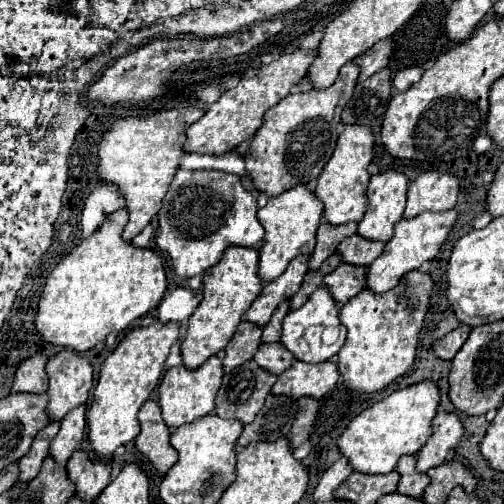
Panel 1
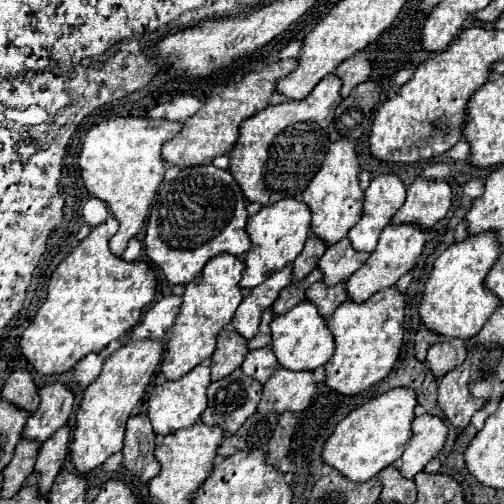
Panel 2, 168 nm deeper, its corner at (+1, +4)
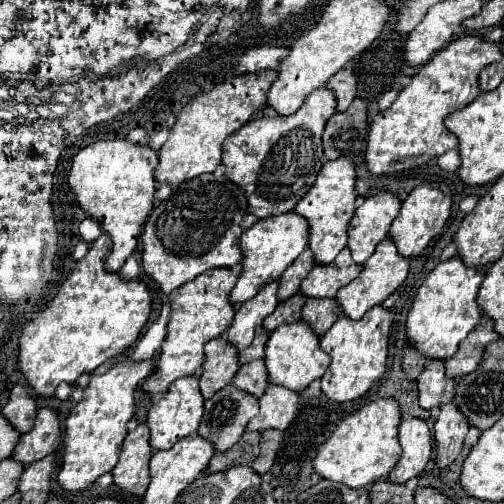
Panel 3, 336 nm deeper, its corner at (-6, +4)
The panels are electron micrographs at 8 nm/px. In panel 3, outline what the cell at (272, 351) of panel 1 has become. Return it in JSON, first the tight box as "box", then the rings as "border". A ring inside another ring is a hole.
{"box":[233,358,269,396],"border":[[[263,358],[251,362],[251,364],[243,364],[237,372],[237,376],[233,378],[233,382],[237,388],[251,392],[253,396],[263,396],[269,380],[267,380],[267,366],[263,364]]]}

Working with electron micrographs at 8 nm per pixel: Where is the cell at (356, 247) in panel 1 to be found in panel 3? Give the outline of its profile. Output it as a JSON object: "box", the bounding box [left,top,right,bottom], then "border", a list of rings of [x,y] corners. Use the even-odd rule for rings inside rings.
{"box":[301,248,361,298],"border":[[[343,248],[331,264],[317,264],[301,282],[301,292],[311,298],[333,298],[341,286],[355,280],[361,272],[361,264],[355,264],[349,248]]]}

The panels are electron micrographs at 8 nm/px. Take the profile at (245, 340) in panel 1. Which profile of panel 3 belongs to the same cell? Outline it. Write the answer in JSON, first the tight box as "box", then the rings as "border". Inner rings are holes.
{"box":[201,336,239,398],"border":[[[223,336],[205,344],[205,364],[201,374],[201,394],[203,398],[211,398],[217,390],[227,386],[235,372],[239,370],[239,350],[229,344]]]}

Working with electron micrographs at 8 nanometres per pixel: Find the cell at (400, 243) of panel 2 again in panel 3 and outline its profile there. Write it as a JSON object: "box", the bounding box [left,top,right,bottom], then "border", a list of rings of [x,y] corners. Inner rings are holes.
{"box":[337,238,409,320],"border":[[[385,238],[383,242],[379,242],[375,254],[365,262],[361,274],[347,286],[343,286],[337,292],[337,300],[341,304],[341,310],[345,316],[359,320],[369,308],[373,308],[375,304],[381,304],[389,294],[393,294],[407,278],[409,274],[409,258],[401,256],[395,242],[391,242],[391,238]]]}

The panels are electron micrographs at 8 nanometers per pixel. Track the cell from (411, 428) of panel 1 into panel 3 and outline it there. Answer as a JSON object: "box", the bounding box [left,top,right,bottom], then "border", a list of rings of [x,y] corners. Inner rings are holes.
{"box":[315,398,401,488],"border":[[[379,398],[341,420],[329,440],[325,440],[315,456],[315,472],[327,480],[347,484],[351,488],[367,488],[381,476],[389,474],[399,462],[399,424],[401,412],[395,398]]]}

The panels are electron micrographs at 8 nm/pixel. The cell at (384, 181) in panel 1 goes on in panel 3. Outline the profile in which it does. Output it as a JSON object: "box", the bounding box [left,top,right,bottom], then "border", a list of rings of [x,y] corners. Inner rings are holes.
{"box":[349,192,401,264],"border":[[[379,192],[363,200],[349,224],[349,250],[357,264],[365,264],[377,244],[387,238],[389,226],[399,214],[401,200],[393,192]]]}

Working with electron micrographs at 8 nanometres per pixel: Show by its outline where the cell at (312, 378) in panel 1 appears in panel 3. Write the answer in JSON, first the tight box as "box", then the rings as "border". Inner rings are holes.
{"box":[247,384,299,430],"border":[[[269,384],[265,394],[259,398],[259,414],[247,424],[247,430],[267,430],[267,428],[279,428],[279,430],[285,430],[293,418],[297,416],[299,412],[299,392],[291,392],[289,388],[279,388],[279,384]]]}

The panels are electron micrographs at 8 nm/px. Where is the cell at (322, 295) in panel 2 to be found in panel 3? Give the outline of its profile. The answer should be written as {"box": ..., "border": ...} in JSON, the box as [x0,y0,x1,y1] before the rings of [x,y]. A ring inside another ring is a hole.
{"box":[301,298,341,334],"border":[[[309,298],[303,306],[301,318],[311,324],[315,334],[325,334],[341,316],[341,306],[335,298]]]}

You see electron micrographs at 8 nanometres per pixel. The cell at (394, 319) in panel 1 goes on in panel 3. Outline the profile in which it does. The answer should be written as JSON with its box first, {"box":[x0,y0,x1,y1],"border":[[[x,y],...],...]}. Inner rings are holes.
{"box":[321,304,393,402],"border":[[[377,304],[365,312],[363,318],[351,320],[341,316],[323,336],[321,348],[331,356],[331,364],[321,378],[321,390],[335,402],[349,402],[361,398],[373,382],[377,382],[387,370],[387,348],[393,326],[393,310]]]}

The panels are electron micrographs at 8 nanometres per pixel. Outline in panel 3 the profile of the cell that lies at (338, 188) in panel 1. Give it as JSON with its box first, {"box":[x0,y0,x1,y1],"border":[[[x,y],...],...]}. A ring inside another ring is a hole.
{"box":[295,156,357,264],"border":[[[341,156],[339,160],[331,160],[331,162],[323,164],[313,188],[295,206],[295,212],[305,216],[309,222],[309,228],[311,228],[309,248],[315,252],[317,264],[333,262],[335,256],[347,246],[347,240],[349,240],[347,230],[349,230],[349,222],[355,214],[355,200],[357,200],[355,166],[351,160]]]}

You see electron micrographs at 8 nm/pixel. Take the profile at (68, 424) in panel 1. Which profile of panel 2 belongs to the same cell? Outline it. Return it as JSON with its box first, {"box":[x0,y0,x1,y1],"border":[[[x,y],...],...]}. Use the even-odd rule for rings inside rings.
{"box":[34,426,70,496],"border":[[[64,426],[50,440],[46,440],[40,446],[38,460],[36,460],[36,466],[34,466],[34,470],[40,474],[40,478],[38,478],[38,494],[40,496],[48,494],[52,480],[58,476],[62,462],[68,454],[68,442],[70,442],[70,428]]]}

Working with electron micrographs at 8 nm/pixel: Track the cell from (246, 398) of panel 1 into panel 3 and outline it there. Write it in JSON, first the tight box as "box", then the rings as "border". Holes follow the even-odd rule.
{"box":[199,384,259,452],"border":[[[227,384],[205,400],[199,436],[211,440],[217,452],[227,452],[245,432],[247,422],[259,412],[259,398]]]}

